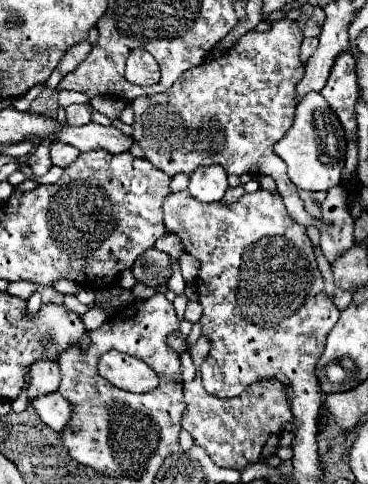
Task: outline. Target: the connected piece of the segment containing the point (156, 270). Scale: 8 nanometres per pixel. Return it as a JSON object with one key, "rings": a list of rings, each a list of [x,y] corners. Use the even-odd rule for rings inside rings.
{"rings":[[[147,249],[143,255],[139,255],[139,259],[135,259],[135,265],[131,271],[137,281],[157,287],[159,283],[163,283],[171,277],[169,255],[157,251],[157,249]]]}

